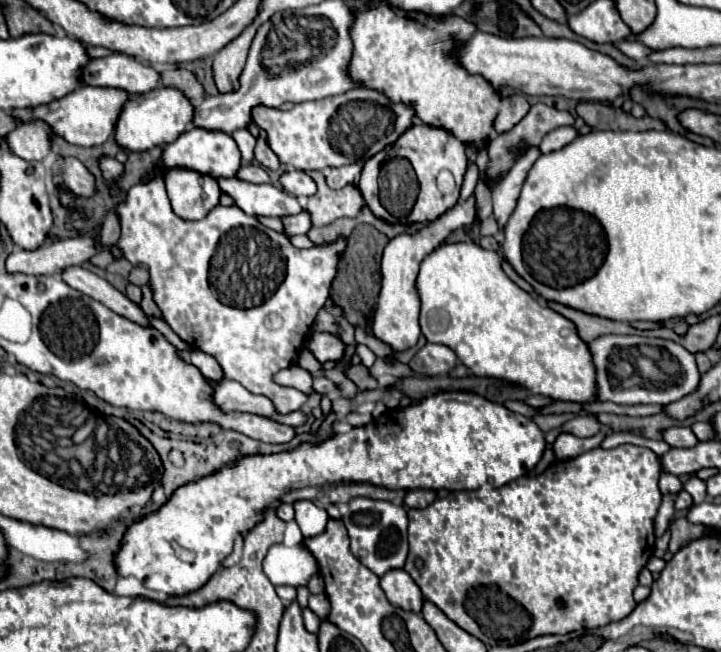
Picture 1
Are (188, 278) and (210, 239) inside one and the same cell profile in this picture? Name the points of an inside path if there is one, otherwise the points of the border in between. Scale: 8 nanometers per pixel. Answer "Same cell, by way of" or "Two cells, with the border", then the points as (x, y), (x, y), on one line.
Same cell, by way of (184, 284), (192, 286), (209, 250)

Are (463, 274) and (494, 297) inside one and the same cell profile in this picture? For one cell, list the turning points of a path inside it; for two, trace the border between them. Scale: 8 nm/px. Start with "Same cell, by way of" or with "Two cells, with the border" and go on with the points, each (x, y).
Same cell, by way of (491, 306)

